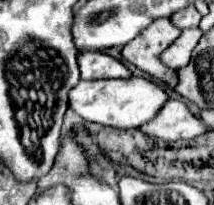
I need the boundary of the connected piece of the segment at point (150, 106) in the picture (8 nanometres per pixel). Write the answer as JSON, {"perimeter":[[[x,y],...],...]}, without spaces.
{"perimeter":[[[119,78],[119,80],[81,80],[69,92],[69,108],[73,108],[83,120],[97,122],[113,128],[139,128],[141,124],[153,120],[161,106],[169,102],[169,96],[163,88],[159,88],[149,78]]]}

